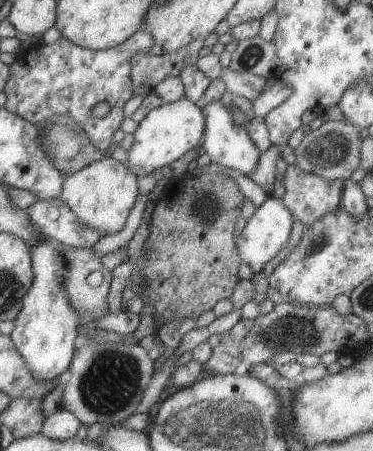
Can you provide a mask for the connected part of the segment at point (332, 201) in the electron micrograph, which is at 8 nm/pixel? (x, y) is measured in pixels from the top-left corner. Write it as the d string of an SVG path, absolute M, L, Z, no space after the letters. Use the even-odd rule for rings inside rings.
M292 163L287 165L280 183L284 185L281 201L302 227L320 221L322 215L334 213L341 207L342 180L328 181L315 174L304 173Z

